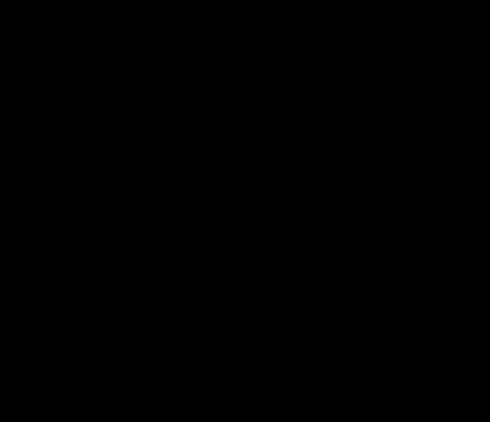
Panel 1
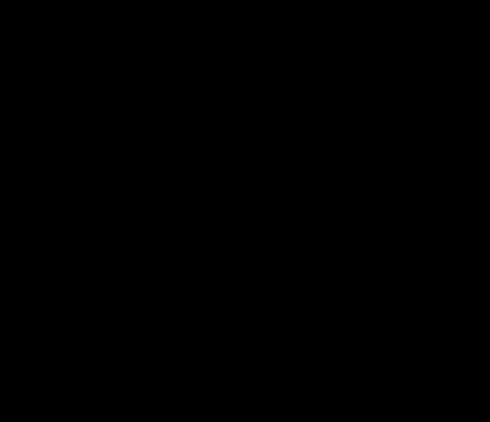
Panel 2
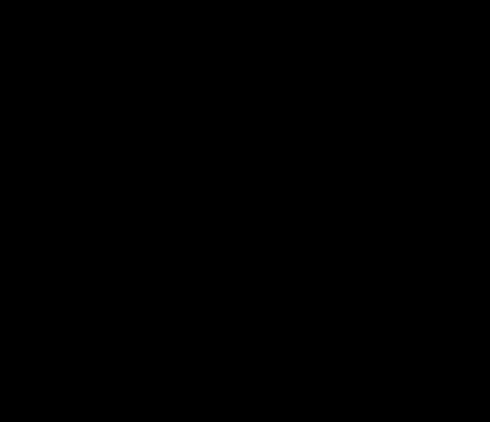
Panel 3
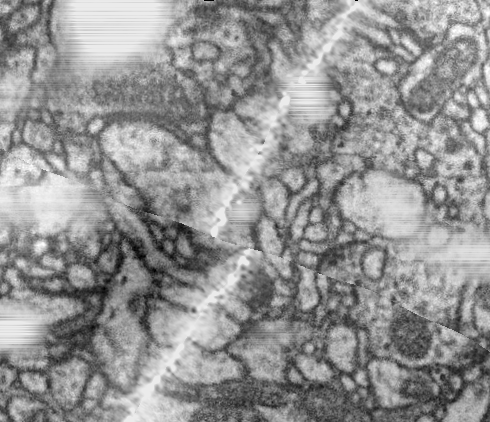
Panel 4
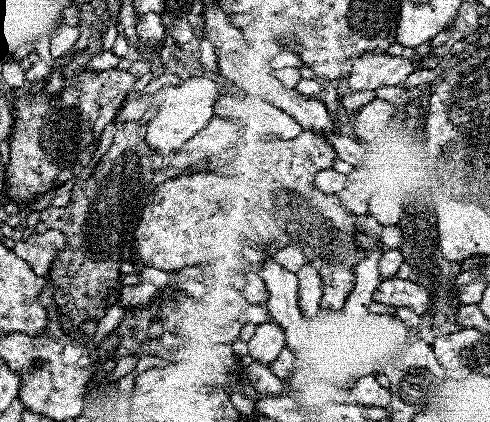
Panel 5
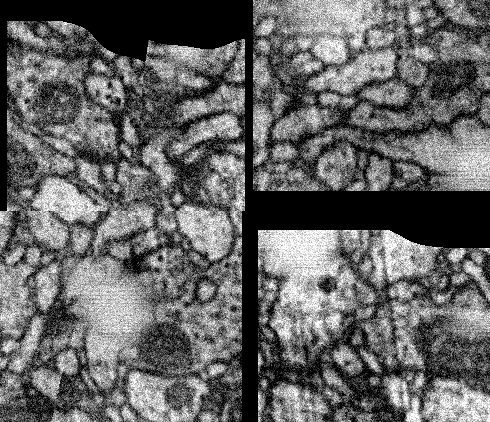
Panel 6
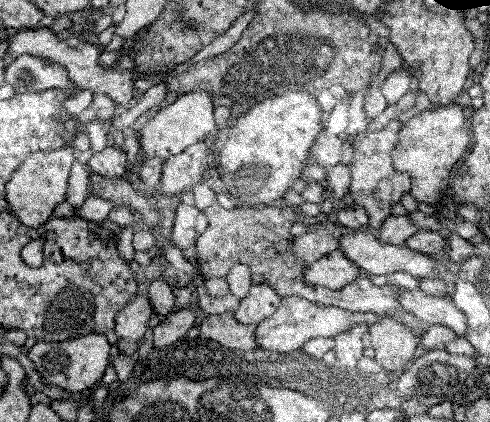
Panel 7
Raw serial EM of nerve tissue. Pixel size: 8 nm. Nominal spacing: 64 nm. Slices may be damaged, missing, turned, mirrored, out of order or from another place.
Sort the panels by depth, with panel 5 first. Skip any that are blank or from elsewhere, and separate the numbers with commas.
5, 6, 7, 4

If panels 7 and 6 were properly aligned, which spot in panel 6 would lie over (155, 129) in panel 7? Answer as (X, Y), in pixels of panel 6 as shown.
(89, 210)

